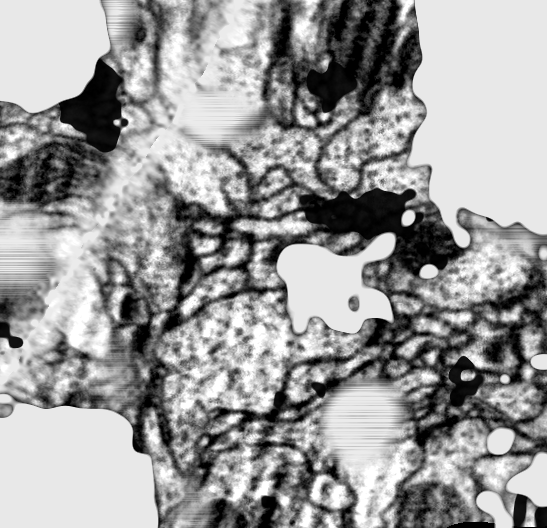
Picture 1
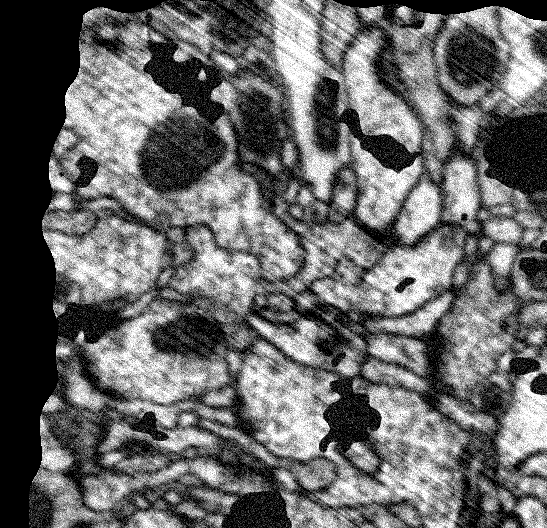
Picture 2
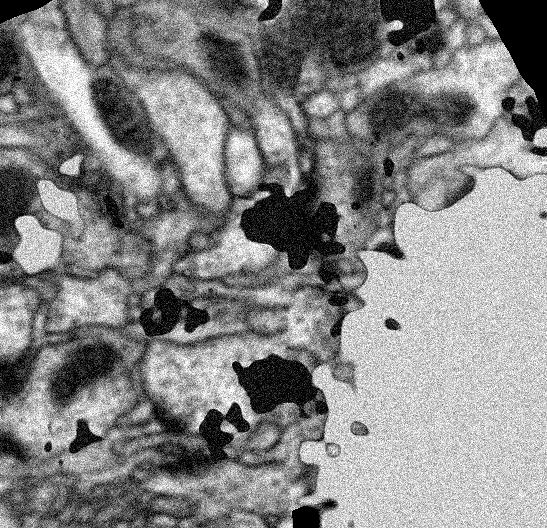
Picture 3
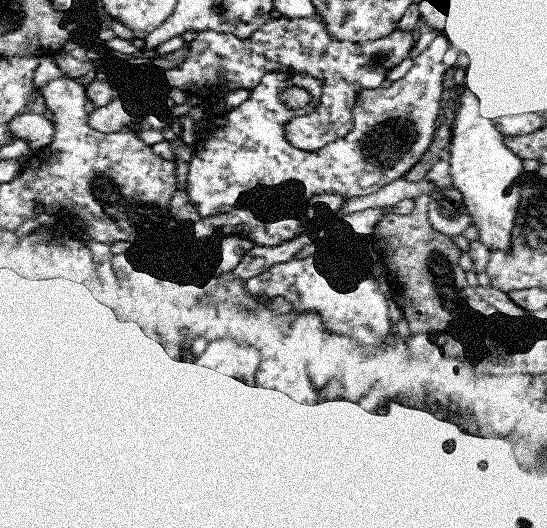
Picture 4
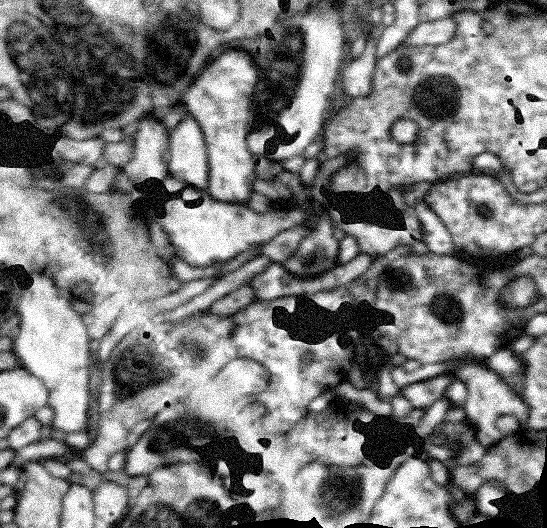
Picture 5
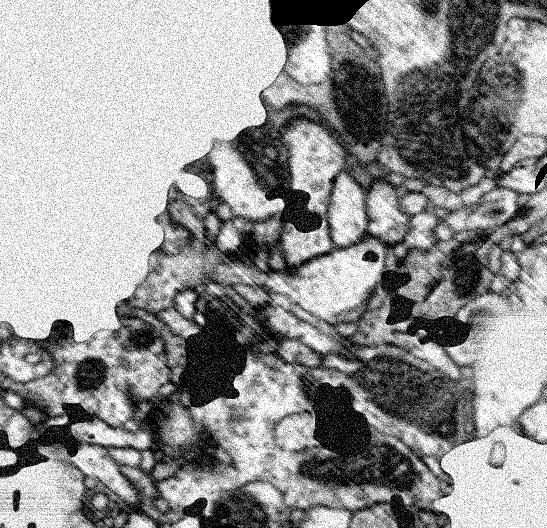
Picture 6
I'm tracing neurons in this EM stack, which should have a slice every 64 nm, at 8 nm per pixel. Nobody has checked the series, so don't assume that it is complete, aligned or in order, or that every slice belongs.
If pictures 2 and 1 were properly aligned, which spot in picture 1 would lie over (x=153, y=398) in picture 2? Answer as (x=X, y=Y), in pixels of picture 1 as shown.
(x=469, y=308)

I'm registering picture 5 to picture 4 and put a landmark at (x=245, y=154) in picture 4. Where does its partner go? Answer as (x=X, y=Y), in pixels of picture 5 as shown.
(x=303, y=349)

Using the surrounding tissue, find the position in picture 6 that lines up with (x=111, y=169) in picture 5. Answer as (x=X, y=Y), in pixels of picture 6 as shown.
(x=424, y=216)

